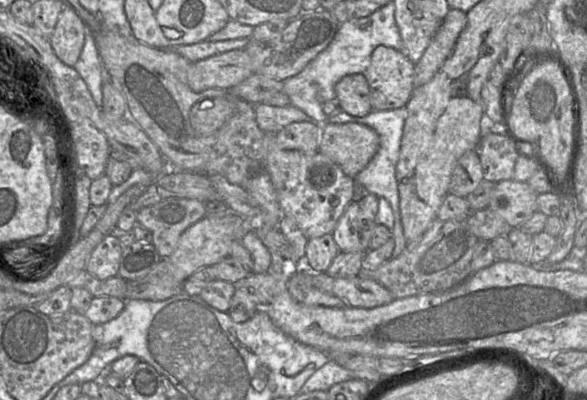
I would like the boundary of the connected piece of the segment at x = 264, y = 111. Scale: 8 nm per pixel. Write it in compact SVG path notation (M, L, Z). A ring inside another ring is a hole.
M264 103L254 105L257 125L263 133L276 133L285 126L295 122L315 123L307 114L291 104L274 107Z

